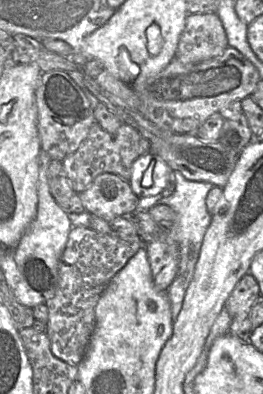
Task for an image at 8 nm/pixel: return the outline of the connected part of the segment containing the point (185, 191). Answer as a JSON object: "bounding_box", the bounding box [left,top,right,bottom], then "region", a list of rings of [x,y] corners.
{"bounding_box":[138,171,214,321],"region":[[[174,171],[174,183],[175,190],[171,196],[162,198],[162,193],[160,193],[156,196],[141,197],[138,203],[138,209],[149,210],[156,204],[166,204],[177,215],[174,225],[166,231],[164,238],[164,240],[173,240],[178,246],[178,271],[173,282],[166,289],[166,294],[171,305],[172,317],[175,321],[182,308],[186,290],[193,278],[204,235],[212,221],[212,215],[206,206],[206,197],[214,185],[209,182],[188,180],[178,171]]]}

